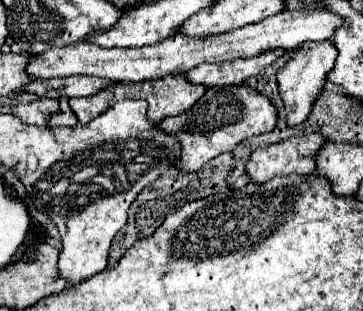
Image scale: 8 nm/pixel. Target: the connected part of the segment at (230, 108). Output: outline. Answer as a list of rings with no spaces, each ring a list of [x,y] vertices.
[[[211,86],[203,98],[191,106],[189,112],[171,116],[159,122],[165,132],[171,132],[179,138],[183,150],[179,168],[183,172],[195,172],[211,158],[231,152],[239,142],[255,134],[273,132],[277,126],[277,108],[269,102],[267,94],[253,90],[251,86]]]

